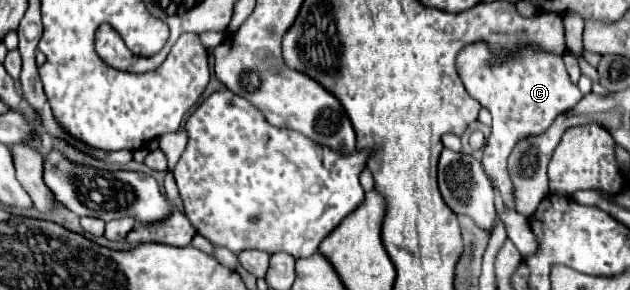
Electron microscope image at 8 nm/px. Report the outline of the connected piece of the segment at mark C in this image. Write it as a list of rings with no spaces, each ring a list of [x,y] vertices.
[[[471,43],[459,51],[457,71],[467,93],[493,115],[493,133],[485,145],[483,167],[493,183],[501,189],[505,205],[513,209],[513,185],[507,173],[509,153],[521,139],[547,131],[559,113],[573,109],[581,101],[583,93],[571,83],[561,55],[543,53],[539,47],[527,45],[499,65],[493,65],[491,61],[493,53],[487,43]]]

